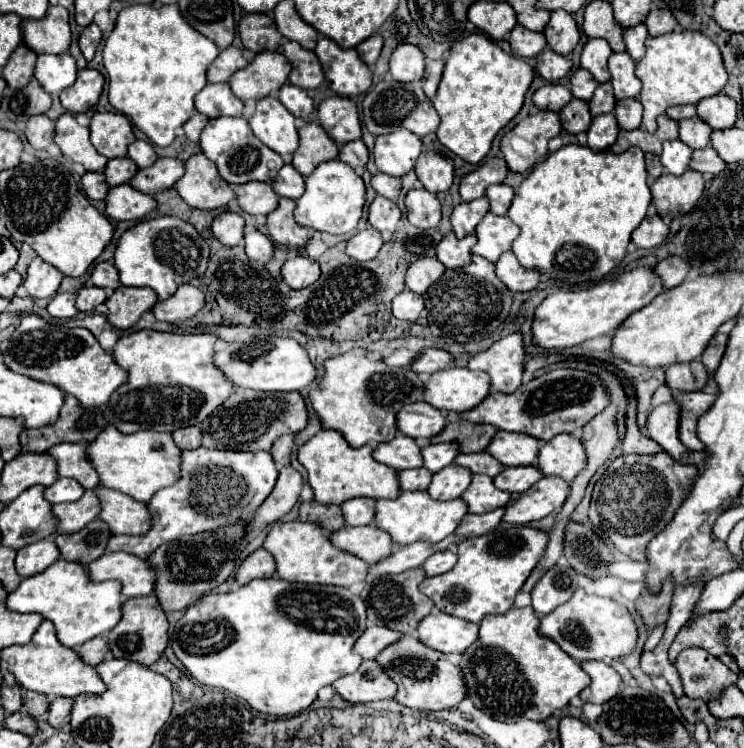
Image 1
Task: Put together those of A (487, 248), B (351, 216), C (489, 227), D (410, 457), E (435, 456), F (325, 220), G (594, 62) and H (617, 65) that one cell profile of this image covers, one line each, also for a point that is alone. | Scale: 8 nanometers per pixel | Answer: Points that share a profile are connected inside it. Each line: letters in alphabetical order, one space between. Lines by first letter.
A C
B F
D
E
G
H

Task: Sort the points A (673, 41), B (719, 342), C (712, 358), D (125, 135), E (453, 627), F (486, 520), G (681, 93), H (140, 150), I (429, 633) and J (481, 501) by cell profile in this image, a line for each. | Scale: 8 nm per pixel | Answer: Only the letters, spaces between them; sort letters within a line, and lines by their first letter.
A G
B C
D
E I
F
H
J

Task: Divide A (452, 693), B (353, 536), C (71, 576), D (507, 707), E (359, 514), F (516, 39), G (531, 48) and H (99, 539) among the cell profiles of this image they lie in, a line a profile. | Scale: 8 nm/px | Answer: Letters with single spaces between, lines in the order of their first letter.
A
B
C
D
E
F G
H

